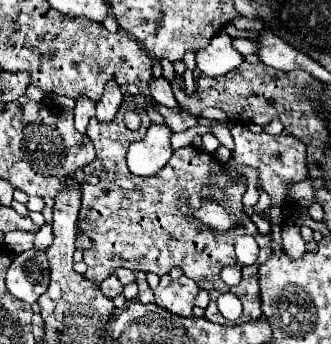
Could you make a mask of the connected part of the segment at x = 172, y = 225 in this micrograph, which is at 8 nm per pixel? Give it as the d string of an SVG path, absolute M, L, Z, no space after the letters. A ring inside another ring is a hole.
M122 111L114 117L110 123L100 123L96 117L90 119L88 125L88 137L94 143L96 149L96 159L84 167L84 183L82 183L82 207L80 207L80 229L92 239L92 247L84 251L84 261L90 263L90 271L86 271L86 277L92 279L94 283L102 283L108 275L114 273L118 267L126 267L132 271L152 271L156 275L168 273L172 267L182 267L184 275L194 279L200 289L210 293L210 311L206 309L206 317L212 323L228 323L222 315L218 315L216 299L222 293L234 293L242 305L244 313L236 325L242 325L246 321L256 321L262 317L260 311L260 287L258 281L259 266L272 255L271 234L260 235L256 225L250 221L250 217L244 215L244 225L234 227L232 231L226 233L216 233L210 231L208 227L202 225L194 217L184 217L180 213L178 201L182 201L182 191L188 193L188 203L190 209L196 211L200 207L200 187L208 181L210 173L218 175L218 185L224 187L224 192L228 197L220 201L223 207L234 209L236 215L242 213L242 197L246 187L242 183L230 183L224 175L220 175L220 165L216 159L206 153L198 151L196 147L182 147L172 155L172 161L168 167L158 171L152 177L140 179L128 171L126 154L132 141L143 139L151 120L146 111L140 113L142 125L138 131L130 131L124 121L122 121ZM238 235L252 235L256 239L259 247L258 260L250 266L242 266L242 281L236 287L228 287L220 271L226 265L236 265L236 255L234 255L234 241Z

